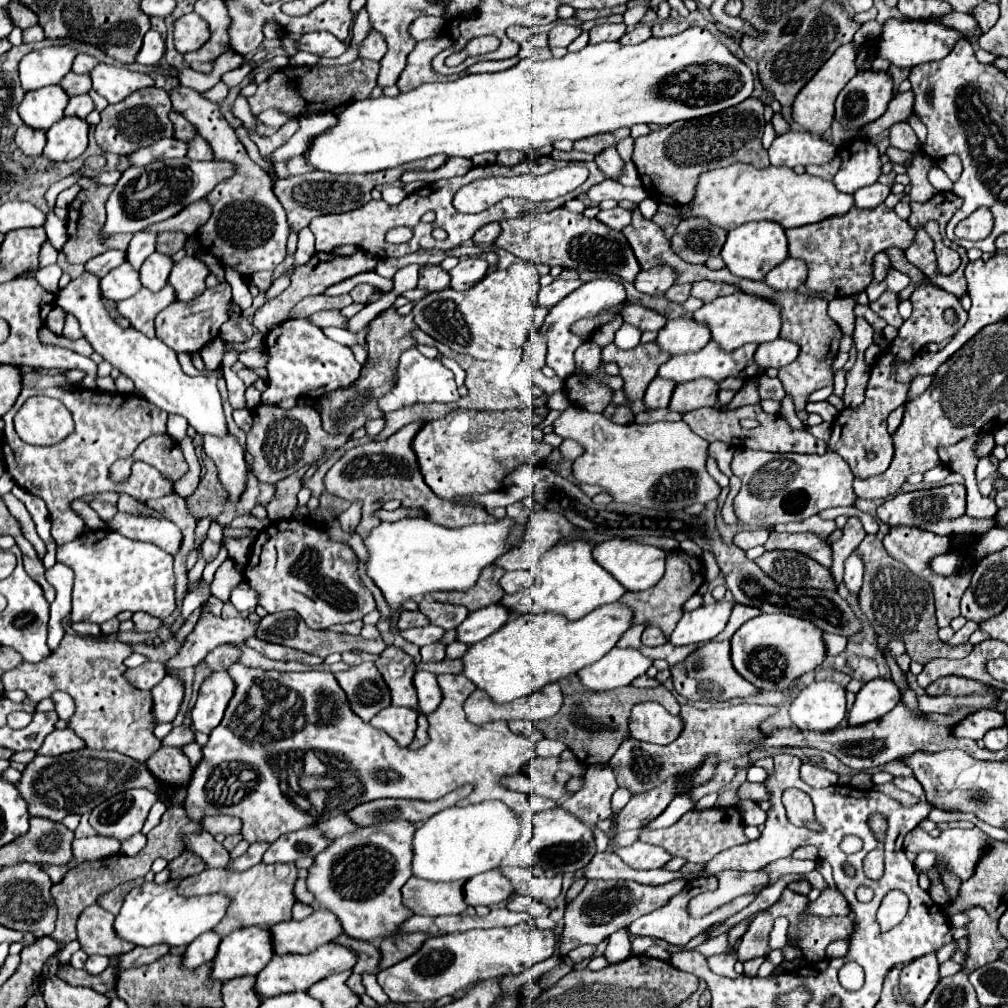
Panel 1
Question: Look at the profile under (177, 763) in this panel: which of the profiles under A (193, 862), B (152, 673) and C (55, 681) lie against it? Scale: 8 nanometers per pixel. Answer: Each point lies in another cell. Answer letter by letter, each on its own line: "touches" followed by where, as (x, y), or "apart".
A: apart
B: apart
C: touches (153, 753)

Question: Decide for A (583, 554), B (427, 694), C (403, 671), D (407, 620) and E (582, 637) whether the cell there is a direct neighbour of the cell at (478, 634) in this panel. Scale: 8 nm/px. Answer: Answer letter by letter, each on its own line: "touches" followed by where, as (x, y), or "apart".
A: touches (506, 607)
B: apart
C: apart
D: apart
E: touches (491, 633)

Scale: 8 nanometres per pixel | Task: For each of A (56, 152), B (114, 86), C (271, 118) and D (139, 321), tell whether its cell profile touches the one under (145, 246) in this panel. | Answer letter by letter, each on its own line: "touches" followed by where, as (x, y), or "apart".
A: apart
B: apart
C: apart
D: apart

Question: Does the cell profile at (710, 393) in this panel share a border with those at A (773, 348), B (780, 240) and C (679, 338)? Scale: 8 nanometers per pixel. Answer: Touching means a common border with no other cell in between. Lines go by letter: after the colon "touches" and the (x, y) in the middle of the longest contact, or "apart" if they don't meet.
A: apart
B: apart
C: apart

